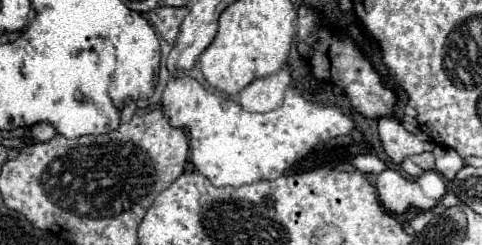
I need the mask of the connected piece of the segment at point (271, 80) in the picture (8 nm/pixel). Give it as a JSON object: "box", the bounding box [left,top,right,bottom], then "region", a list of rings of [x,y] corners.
{"box":[240,71,290,113],"region":[[[286,71],[264,79],[254,79],[240,93],[240,105],[250,113],[266,113],[278,109],[284,101],[284,91],[288,83],[290,83],[290,75]]]}

